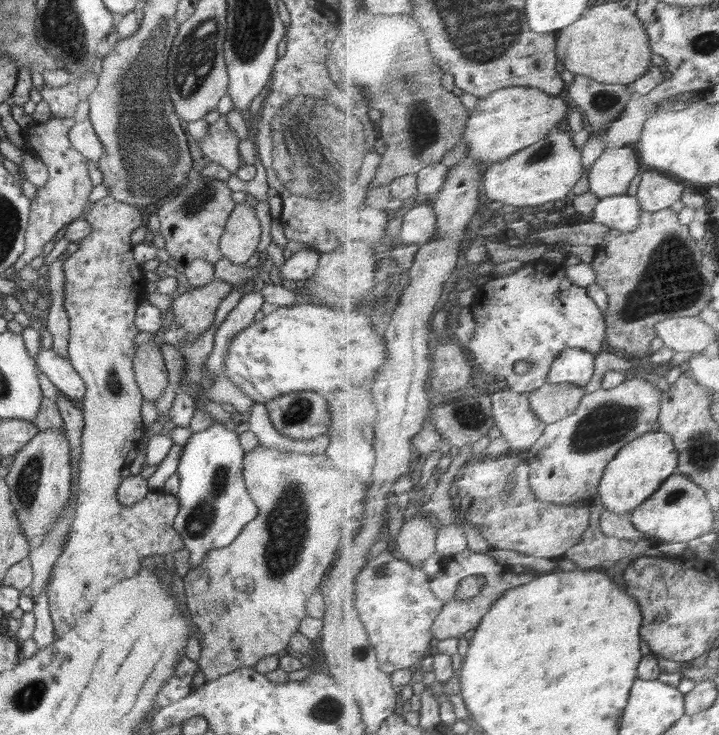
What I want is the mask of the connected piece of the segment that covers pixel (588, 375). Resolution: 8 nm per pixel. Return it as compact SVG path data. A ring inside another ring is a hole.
M586 349L564 350L552 365L549 382L585 387L594 378L596 355Z

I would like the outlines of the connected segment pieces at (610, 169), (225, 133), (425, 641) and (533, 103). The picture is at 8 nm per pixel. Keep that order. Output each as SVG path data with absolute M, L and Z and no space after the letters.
M635 145L624 148L610 146L589 172L591 191L601 199L627 194L644 170Z
M221 114L216 122L208 125L207 133L197 143L211 162L218 162L230 171L230 175L236 175L243 164L238 154L240 141L232 127L226 123L226 115Z
M390 551L384 552L378 558L371 559L368 566L360 573L357 578L355 603L369 632L371 643L374 644L379 655L381 669L390 675L398 670L404 670L404 668L412 668L425 660L424 656L426 656L428 648L434 646L434 622L443 613L446 604L433 589L430 576L419 564L414 564L406 559L396 559L390 554Z
M525 86L504 88L486 98L481 98L479 107L471 113L471 120L469 120L463 141L466 142L470 154L477 159L490 165L499 163L515 156L521 150L548 138L548 135L557 126L568 121L569 113L568 103L558 97L558 95L548 94L548 91Z

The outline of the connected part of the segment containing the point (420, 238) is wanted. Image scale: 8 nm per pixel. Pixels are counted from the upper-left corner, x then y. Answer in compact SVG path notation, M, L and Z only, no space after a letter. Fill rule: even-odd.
M429 202L418 206L405 216L400 242L428 246L430 242L434 242L438 227L438 215L432 204Z

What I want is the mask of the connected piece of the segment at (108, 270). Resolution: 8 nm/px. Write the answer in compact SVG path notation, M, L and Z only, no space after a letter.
M108 195L105 198L102 198L102 200L94 202L94 206L92 206L90 212L86 214L84 220L86 220L86 223L90 223L90 227L92 227L90 234L80 240L77 243L78 250L76 250L74 254L70 254L70 256L62 262L64 276L66 279L66 284L64 284L64 308L66 309L66 313L68 313L68 321L70 321L68 359L74 367L74 370L82 377L86 387L86 392L83 399L78 403L80 405L80 409L82 410L84 421L81 436L81 456L80 463L78 463L77 472L77 475L79 476L78 488L75 492L71 492L69 495L69 502L67 502L67 506L65 506L65 508L74 507L75 515L72 519L72 524L70 530L68 531L67 541L65 542L62 554L58 557L58 560L53 566L51 572L52 575L48 578L50 579L50 582L46 583L49 600L49 613L51 619L53 620L56 637L64 636L66 632L70 632L70 630L72 630L72 626L76 626L76 622L72 622L72 620L82 618L82 616L84 616L84 612L88 612L88 610L90 610L90 606L92 606L92 602L96 602L96 594L98 594L100 590L110 588L110 586L118 584L120 580L126 580L126 578L136 576L138 568L140 568L140 566L144 566L144 562L142 561L143 558L149 558L151 556L156 556L156 554L162 554L166 556L169 561L168 566L170 566L170 564L173 564L173 561L171 560L173 554L177 550L184 547L183 540L179 537L179 534L176 532L175 526L173 525L179 511L179 502L177 501L176 495L167 494L164 491L158 490L151 491L148 492L148 494L146 494L140 502L136 502L133 506L124 506L123 504L120 504L117 499L117 490L122 479L120 476L120 471L125 466L125 460L128 458L130 450L137 449L145 431L145 426L143 425L142 417L140 416L143 394L137 385L135 372L133 369L133 360L137 351L137 344L134 341L134 337L139 332L138 328L136 328L136 324L134 324L134 318L136 317L137 306L142 300L142 294L145 288L106 288L106 286L146 286L147 280L145 279L142 268L135 262L133 256L133 246L132 242L130 242L130 234L146 223L146 217L145 215L141 215L136 207L122 203Z

